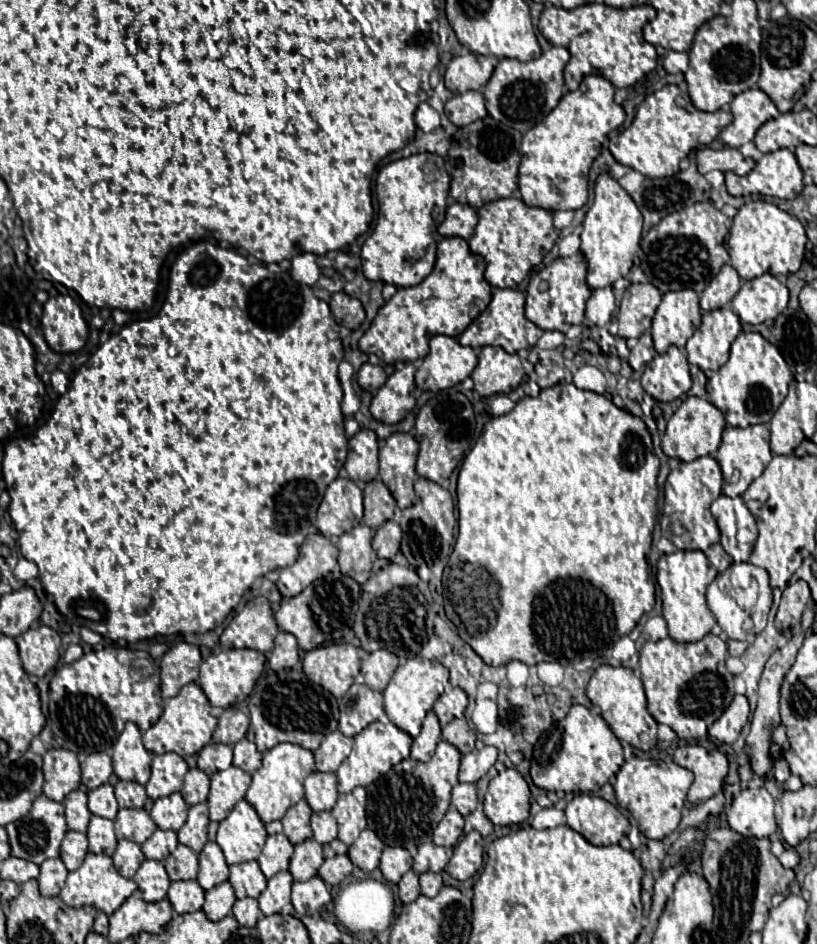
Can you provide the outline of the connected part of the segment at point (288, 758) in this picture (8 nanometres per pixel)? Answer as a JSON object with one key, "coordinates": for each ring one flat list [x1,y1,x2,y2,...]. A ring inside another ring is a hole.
{"coordinates":[[279,743,263,755,263,765,253,773,253,781,247,789,247,801,257,811,263,823,277,821,285,815,285,811,303,799,303,781,309,773,315,771,313,753,293,743]]}

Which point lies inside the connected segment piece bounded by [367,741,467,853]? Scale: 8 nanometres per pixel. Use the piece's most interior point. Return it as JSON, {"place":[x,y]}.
{"place":[403,813]}

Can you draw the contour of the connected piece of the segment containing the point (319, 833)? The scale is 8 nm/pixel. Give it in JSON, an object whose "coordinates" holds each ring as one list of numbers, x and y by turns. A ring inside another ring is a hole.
{"coordinates":[[327,811,311,815,311,829,313,829,313,839,321,845,331,843,337,837,337,821]]}

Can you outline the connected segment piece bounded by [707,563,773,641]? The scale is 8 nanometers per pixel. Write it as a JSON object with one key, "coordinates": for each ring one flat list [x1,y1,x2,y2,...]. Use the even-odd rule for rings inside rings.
{"coordinates":[[743,563,743,571,749,571,749,577,753,577,757,581,757,599,751,607,741,607,737,603,737,599,733,599,729,593,721,591,717,581,713,581,709,587,707,587,707,605,709,609,713,611,717,623,721,625,721,629,727,633,729,639,739,639,739,641,745,641,747,637,751,635,757,635,765,629,765,623,767,623,767,615,769,615,769,609,771,609,771,603,773,603,773,595,771,595,771,587,769,587,769,575,765,569,761,567,755,567,751,563]]}

